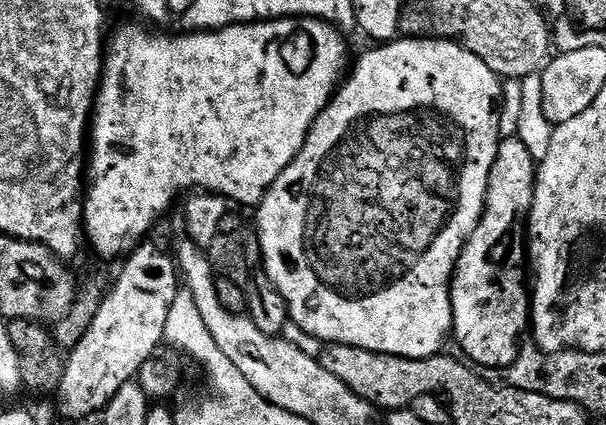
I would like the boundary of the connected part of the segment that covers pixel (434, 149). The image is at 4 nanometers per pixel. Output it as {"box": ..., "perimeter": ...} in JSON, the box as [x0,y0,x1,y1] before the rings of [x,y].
{"box":[254,38,502,360],"perimeter":[[[397,38],[381,43],[379,46],[372,46],[369,52],[361,54],[360,61],[353,68],[351,65],[350,75],[337,87],[328,105],[320,111],[320,116],[313,122],[312,129],[308,131],[308,136],[304,140],[304,145],[300,147],[300,152],[288,163],[286,170],[282,170],[280,177],[269,186],[264,199],[260,201],[258,207],[255,209],[255,212],[257,212],[254,235],[260,242],[262,265],[266,275],[269,276],[270,282],[273,283],[273,286],[277,288],[278,294],[284,299],[287,308],[287,319],[292,324],[296,323],[306,335],[313,336],[316,340],[324,340],[323,343],[325,345],[345,344],[346,346],[361,348],[367,352],[381,352],[382,354],[401,356],[402,358],[414,358],[415,360],[441,355],[444,343],[449,339],[452,330],[452,293],[450,291],[450,285],[456,271],[456,265],[461,259],[466,247],[466,241],[472,229],[476,227],[476,223],[480,221],[480,217],[484,214],[484,199],[488,196],[488,178],[493,166],[493,158],[500,148],[500,141],[502,139],[500,130],[502,116],[500,112],[496,113],[496,99],[500,96],[500,84],[502,85],[501,77],[496,76],[494,70],[490,70],[490,66],[486,66],[486,62],[482,62],[482,58],[478,58],[478,54],[466,50],[462,45],[456,43],[455,40]]]}

